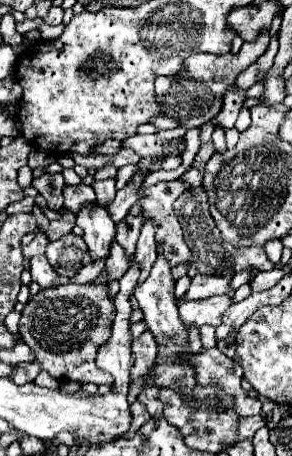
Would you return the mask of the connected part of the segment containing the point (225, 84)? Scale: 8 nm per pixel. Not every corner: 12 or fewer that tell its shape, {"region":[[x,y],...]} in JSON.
{"region":[[269,29],[237,55],[191,55],[155,79],[167,117],[185,129],[219,115],[237,75],[269,47]]}

